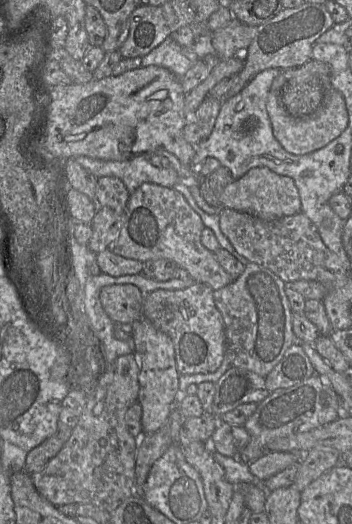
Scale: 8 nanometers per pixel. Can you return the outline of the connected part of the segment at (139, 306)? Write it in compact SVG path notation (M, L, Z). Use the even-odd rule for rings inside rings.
M134 284L105 285L99 293L106 314L114 323L133 323L143 317L143 293Z

